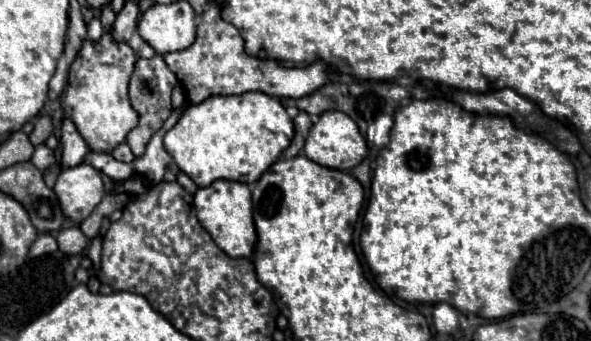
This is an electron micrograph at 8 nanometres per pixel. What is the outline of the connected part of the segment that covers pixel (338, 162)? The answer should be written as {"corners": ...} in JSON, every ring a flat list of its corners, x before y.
{"corners":[[326,111,320,115,320,121,310,129,304,145,304,153,308,159,322,167,348,171,354,169,368,154,368,145,358,131,358,125,342,111]]}

